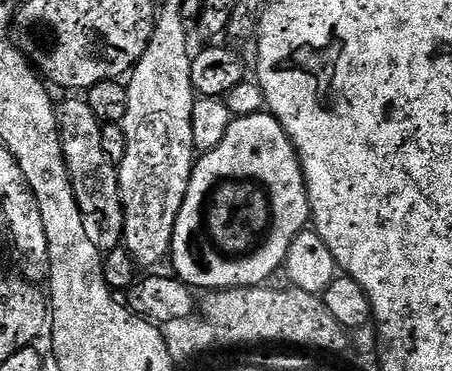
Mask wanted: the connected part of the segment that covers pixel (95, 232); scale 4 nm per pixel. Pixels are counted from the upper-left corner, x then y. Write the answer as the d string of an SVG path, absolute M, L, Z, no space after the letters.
M88 99L69 100L65 105L60 105L59 127L69 177L73 180L79 210L83 214L83 227L86 228L91 243L102 254L122 247L125 239L125 215L121 205L121 187L117 181L118 169L105 153L105 140L101 137L103 125L91 110Z

